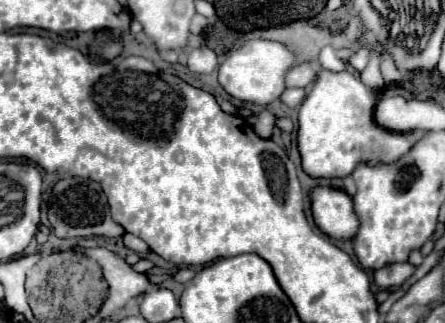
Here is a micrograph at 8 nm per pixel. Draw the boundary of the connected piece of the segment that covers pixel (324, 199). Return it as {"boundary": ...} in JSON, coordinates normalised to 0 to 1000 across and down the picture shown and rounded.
{"boundary":[[[710,576],[697,594],[701,675],[742,737],[791,737],[804,712],[804,675],[791,650],[791,613],[760,582]]]}

